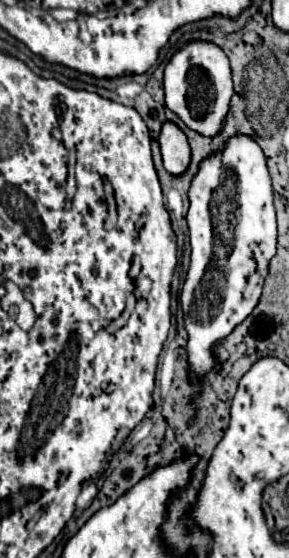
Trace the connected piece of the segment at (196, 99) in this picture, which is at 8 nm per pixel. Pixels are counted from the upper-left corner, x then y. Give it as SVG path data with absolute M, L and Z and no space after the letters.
M190 41L178 49L164 69L166 105L194 131L214 137L222 129L222 119L228 113L228 103L234 93L232 73L226 53L210 41Z

